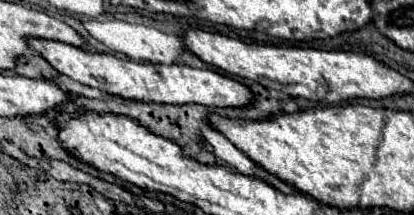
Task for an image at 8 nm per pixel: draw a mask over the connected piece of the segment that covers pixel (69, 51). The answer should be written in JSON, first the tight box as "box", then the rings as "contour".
{"box":[26,37,252,107],"contour":[[[26,37],[26,43],[40,53],[56,71],[80,81],[84,85],[102,89],[106,93],[134,99],[134,101],[154,101],[154,103],[202,103],[208,107],[244,107],[252,101],[252,93],[242,83],[224,77],[212,69],[196,69],[190,65],[162,65],[162,63],[138,63],[132,59],[120,59],[110,53],[92,53],[68,43]]]}

